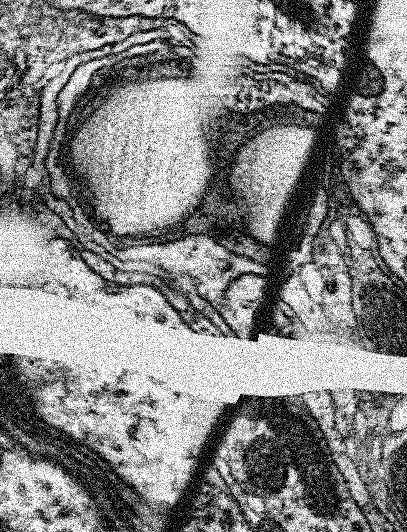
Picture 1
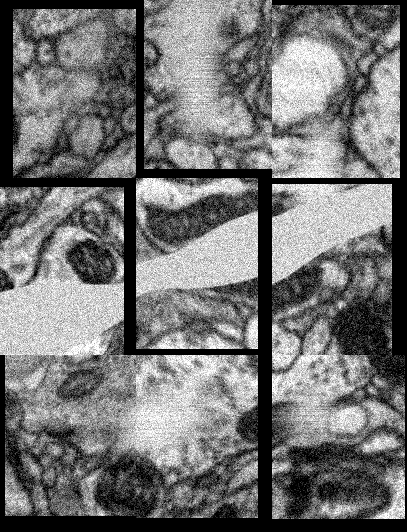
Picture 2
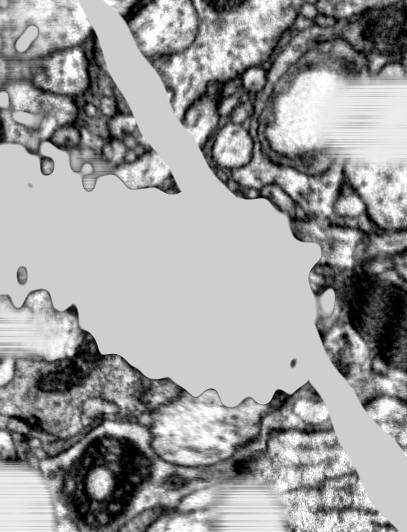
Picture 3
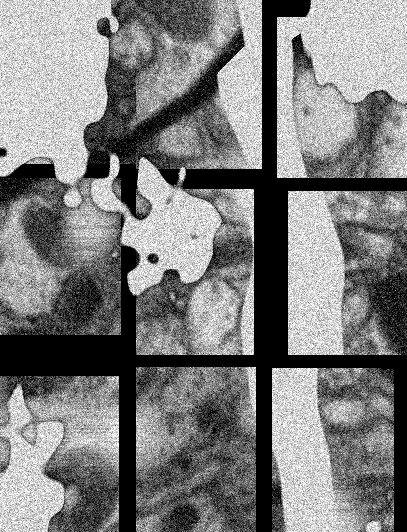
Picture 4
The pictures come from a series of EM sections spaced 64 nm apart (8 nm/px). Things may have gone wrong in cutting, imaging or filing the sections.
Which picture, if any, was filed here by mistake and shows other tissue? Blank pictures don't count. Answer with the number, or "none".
1

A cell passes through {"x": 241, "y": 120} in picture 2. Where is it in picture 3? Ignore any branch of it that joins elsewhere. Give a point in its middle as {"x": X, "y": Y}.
{"x": 232, "y": 147}

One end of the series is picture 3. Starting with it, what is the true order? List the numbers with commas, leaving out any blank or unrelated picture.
3, 4, 2

